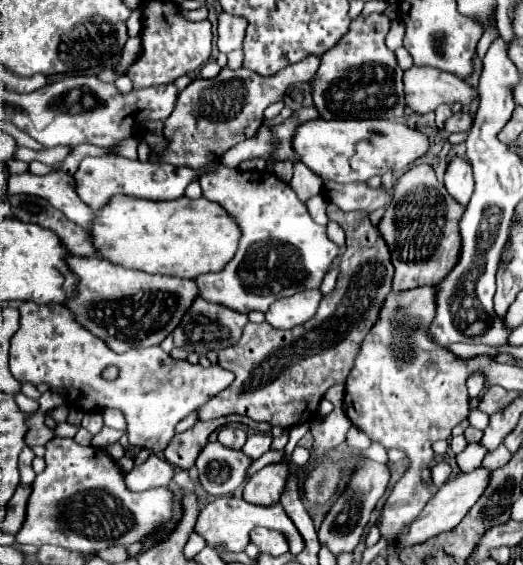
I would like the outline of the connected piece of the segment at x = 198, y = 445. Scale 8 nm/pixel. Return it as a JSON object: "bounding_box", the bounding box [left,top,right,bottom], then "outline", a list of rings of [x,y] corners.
{"bounding_box":[163,417,233,469],"outline":[[[223,417],[223,419],[215,419],[215,421],[205,421],[205,423],[199,421],[199,423],[195,423],[189,431],[183,431],[183,433],[179,433],[179,435],[175,435],[171,439],[169,447],[163,451],[165,459],[171,465],[175,465],[175,467],[183,467],[183,469],[193,467],[197,455],[207,445],[209,435],[217,427],[221,427],[221,425],[225,425],[229,421],[233,421],[233,419],[231,417]]]}

